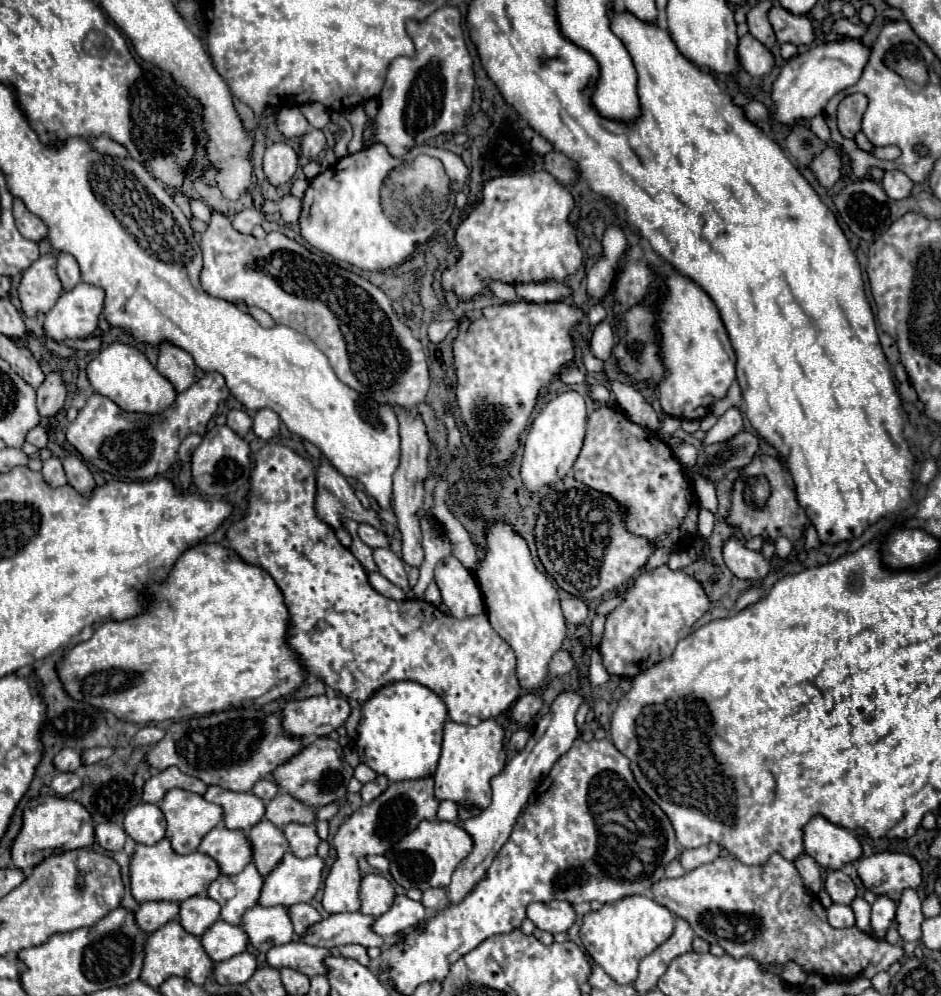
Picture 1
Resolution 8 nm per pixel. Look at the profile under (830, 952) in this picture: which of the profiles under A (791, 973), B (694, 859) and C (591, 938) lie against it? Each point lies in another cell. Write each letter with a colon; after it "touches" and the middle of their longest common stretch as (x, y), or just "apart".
A: touches (798, 963)
B: touches (704, 863)
C: touches (662, 905)

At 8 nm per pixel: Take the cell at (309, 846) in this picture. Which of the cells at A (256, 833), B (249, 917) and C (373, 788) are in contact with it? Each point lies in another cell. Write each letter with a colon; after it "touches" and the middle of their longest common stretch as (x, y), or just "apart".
A: touches (286, 839)
B: apart
C: apart

